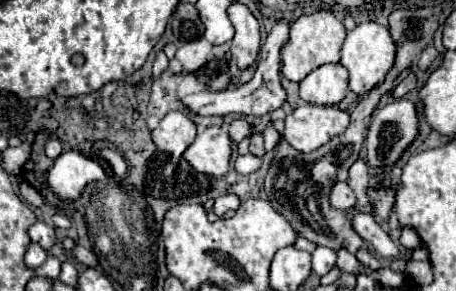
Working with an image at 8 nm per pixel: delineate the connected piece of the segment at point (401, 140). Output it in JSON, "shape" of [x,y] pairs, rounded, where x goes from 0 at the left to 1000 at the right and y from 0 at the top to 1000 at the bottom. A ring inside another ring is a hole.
{"shape":[[[875,340],[875,347],[862,347],[853,361],[844,361],[840,375],[827,375],[814,395],[814,430],[805,443],[805,478],[800,478],[800,498],[796,498],[800,560],[809,574],[822,574],[822,581],[862,574],[879,546],[884,519],[893,519],[893,505],[914,478],[914,464],[919,464],[914,430],[919,430],[914,368],[910,368],[906,347]]]}

